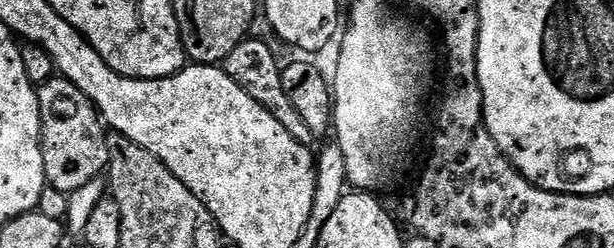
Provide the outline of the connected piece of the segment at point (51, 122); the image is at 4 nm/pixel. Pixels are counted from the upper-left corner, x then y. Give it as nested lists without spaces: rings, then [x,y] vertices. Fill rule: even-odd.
[[[53,76],[38,86],[39,142],[43,152],[45,175],[50,188],[70,194],[85,183],[96,180],[106,170],[109,151],[104,122],[95,104],[64,77]]]

